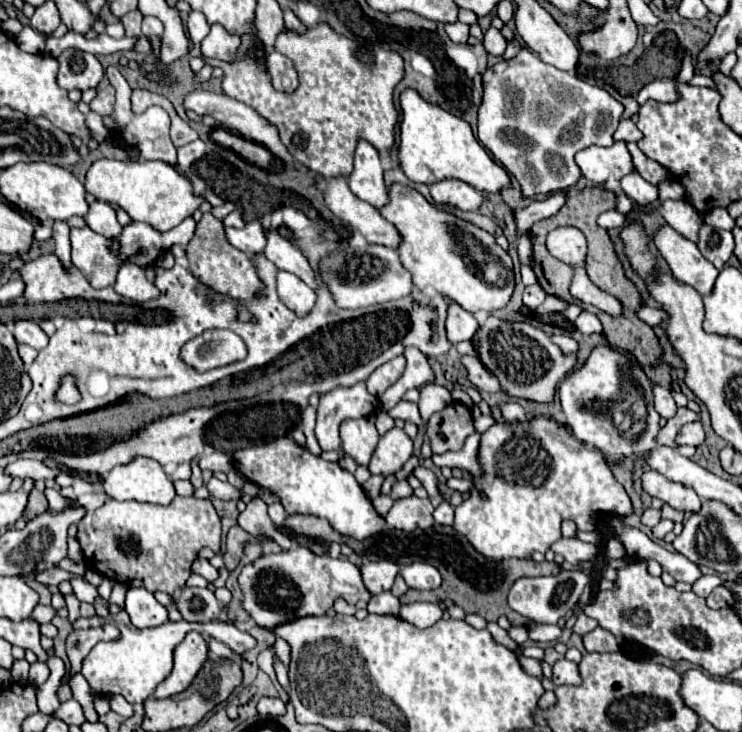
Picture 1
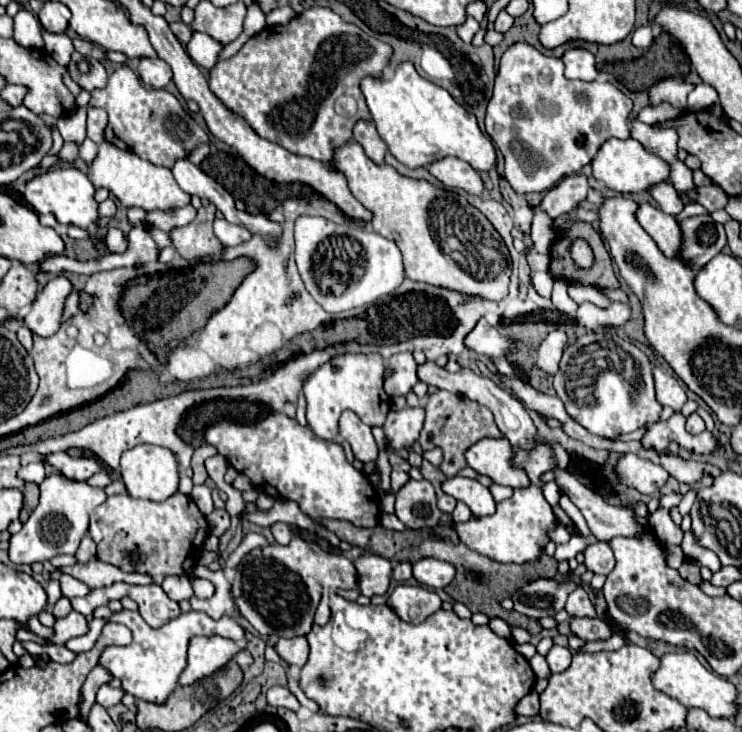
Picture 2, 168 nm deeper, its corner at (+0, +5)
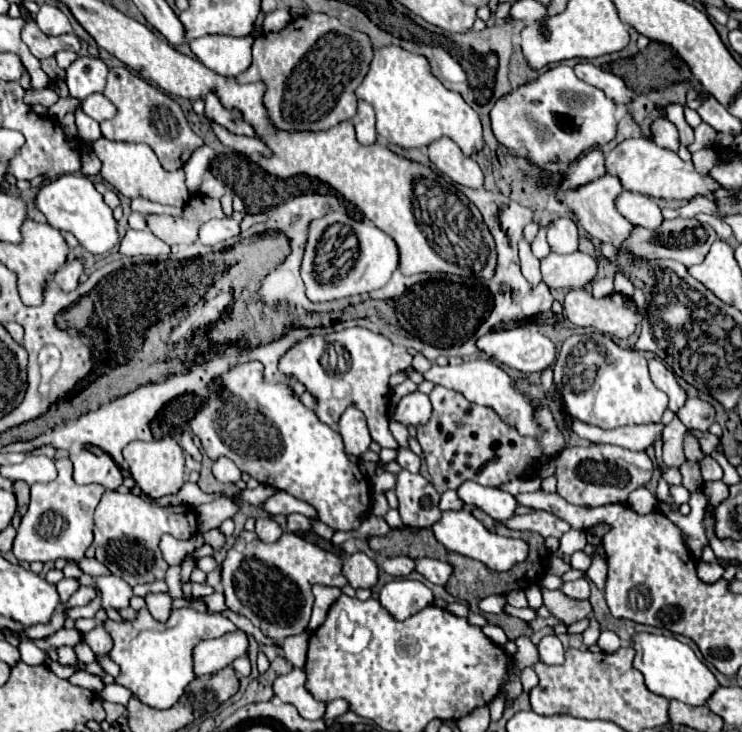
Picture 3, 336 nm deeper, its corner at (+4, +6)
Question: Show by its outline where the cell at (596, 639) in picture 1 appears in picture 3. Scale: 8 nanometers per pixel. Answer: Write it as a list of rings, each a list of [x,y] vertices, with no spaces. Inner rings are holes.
[[[545,590],[543,592],[543,604],[551,610],[553,616],[557,616],[563,624],[573,624],[591,614],[589,600],[569,600],[561,590]]]

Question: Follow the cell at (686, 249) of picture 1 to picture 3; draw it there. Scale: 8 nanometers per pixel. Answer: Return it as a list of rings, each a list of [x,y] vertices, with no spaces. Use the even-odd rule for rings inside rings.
[[[623,190],[621,196],[617,198],[617,210],[621,216],[625,216],[631,224],[643,226],[643,228],[659,228],[663,222],[661,210],[655,200],[651,200],[645,194],[637,192],[627,192]]]

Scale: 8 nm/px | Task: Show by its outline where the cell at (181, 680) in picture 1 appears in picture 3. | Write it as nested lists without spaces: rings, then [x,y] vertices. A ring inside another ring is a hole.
[[[241,630],[225,634],[215,640],[203,640],[193,648],[193,672],[195,676],[219,672],[245,652],[247,634]]]

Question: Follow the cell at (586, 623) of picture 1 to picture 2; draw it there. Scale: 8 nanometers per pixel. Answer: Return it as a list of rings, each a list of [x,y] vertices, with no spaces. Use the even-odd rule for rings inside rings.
[[[577,585],[577,589],[573,593],[569,593],[565,611],[569,615],[577,615],[577,617],[595,617],[595,607],[593,607],[587,591],[581,585]]]

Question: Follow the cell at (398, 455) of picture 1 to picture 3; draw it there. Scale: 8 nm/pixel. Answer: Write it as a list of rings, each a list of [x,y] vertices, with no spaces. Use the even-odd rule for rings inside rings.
[[[421,392],[407,394],[391,412],[391,418],[403,426],[423,426],[431,418],[429,398]]]

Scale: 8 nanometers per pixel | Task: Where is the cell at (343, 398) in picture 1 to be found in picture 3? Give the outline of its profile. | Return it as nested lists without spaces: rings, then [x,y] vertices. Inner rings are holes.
[[[347,328],[343,332],[326,335],[325,338],[309,336],[307,340],[299,342],[281,358],[279,370],[281,374],[299,380],[307,388],[307,392],[313,394],[317,402],[315,416],[323,424],[335,428],[345,408],[357,406],[367,418],[371,438],[383,448],[397,448],[397,442],[389,430],[389,416],[387,416],[389,414],[389,378],[391,374],[407,368],[409,364],[411,364],[411,354],[397,356],[393,352],[393,344],[385,336],[373,334],[365,328]],[[335,342],[339,342],[351,354],[351,368],[343,376],[327,376],[327,372],[323,370],[319,362],[323,356],[321,348],[335,344]]]

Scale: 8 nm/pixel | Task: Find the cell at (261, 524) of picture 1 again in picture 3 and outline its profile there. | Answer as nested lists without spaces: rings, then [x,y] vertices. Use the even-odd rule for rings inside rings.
[[[289,514],[287,516],[287,530],[289,532],[297,532],[297,530],[305,532],[305,530],[311,530],[311,526],[309,526],[309,520],[305,516],[301,516],[301,514]]]

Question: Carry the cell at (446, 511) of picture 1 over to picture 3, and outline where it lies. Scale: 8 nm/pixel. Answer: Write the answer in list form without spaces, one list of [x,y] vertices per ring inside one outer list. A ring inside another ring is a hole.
[[[449,490],[449,492],[443,492],[441,494],[441,504],[439,504],[441,510],[461,510],[463,504],[461,500],[457,498],[457,492],[455,490]]]

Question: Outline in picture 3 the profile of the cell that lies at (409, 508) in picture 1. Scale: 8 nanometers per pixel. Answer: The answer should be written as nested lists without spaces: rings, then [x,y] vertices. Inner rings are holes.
[[[401,470],[397,474],[395,494],[399,498],[399,514],[405,526],[433,526],[441,518],[439,494],[421,474]]]

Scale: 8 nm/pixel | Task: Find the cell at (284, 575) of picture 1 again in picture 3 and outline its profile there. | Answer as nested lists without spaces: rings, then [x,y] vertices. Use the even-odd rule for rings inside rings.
[[[243,530],[221,566],[221,584],[227,608],[249,618],[265,636],[281,642],[283,638],[301,634],[307,628],[313,608],[313,584],[337,588],[347,584],[341,566],[343,562],[339,556],[325,552],[297,534],[285,532],[277,542],[265,544],[257,540],[255,532]]]

